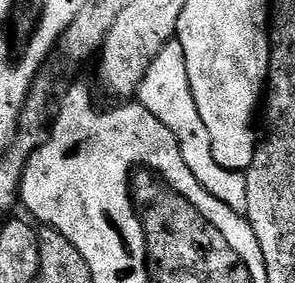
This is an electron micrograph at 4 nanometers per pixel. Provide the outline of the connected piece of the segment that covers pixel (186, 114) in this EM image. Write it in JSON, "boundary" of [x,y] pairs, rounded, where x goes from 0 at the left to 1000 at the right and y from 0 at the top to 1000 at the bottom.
{"boundary":[[[583,141],[532,184],[532,212],[505,226],[505,254],[492,254],[492,283],[478,283],[464,353],[478,371],[519,396],[573,466],[600,495],[600,523],[614,523],[614,565],[668,622],[668,650],[708,678],[708,693],[736,693],[763,735],[790,735],[790,749],[834,760],[844,735],[844,650],[837,618],[817,601],[749,594],[736,565],[722,565],[722,523],[708,509],[708,452],[695,452],[695,424],[681,424],[681,396],[668,396],[668,353],[654,353],[654,311],[641,311],[641,240],[627,240],[627,170],[600,141]]]}

